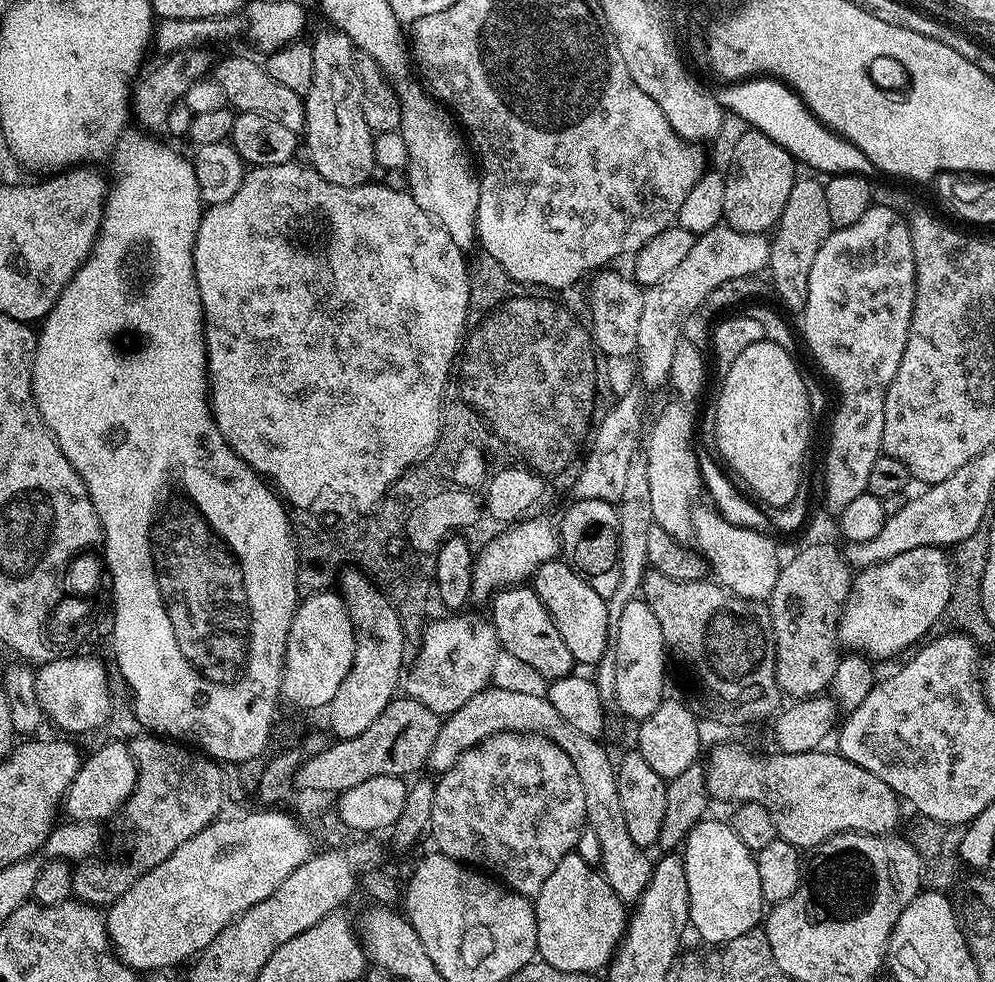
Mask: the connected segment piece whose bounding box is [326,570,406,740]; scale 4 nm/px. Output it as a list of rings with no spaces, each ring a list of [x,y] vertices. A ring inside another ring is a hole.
[[[350,570],[344,577],[339,577],[339,595],[344,597],[344,604],[356,629],[356,649],[354,662],[350,666],[350,674],[342,678],[342,686],[338,686],[338,694],[334,694],[328,703],[327,727],[336,740],[358,738],[382,710],[397,695],[396,687],[402,684],[404,664],[404,629],[406,624],[390,601],[384,597],[380,589],[363,571]]]

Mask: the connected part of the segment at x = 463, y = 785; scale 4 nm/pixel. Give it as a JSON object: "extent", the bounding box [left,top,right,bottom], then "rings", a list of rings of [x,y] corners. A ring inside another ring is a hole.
{"extent":[430,732,587,898],"rings":[[[499,732],[486,738],[478,746],[466,750],[466,754],[462,754],[450,770],[439,773],[432,807],[430,836],[436,839],[435,847],[443,856],[448,856],[451,860],[459,860],[469,866],[475,866],[477,869],[499,878],[513,892],[521,892],[524,896],[535,898],[542,890],[542,882],[546,882],[546,878],[550,878],[550,874],[554,874],[554,866],[558,866],[558,862],[562,862],[562,858],[566,858],[568,853],[575,849],[577,842],[580,841],[580,835],[585,830],[587,819],[584,783],[580,780],[578,770],[574,770],[574,762],[570,762],[566,750],[562,750],[553,740],[548,740],[545,736],[526,732]]]}

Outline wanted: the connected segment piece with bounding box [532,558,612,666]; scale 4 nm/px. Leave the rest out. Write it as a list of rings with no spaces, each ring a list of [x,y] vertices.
[[[558,558],[537,568],[532,587],[554,618],[573,661],[579,665],[597,665],[609,650],[612,636],[607,599],[598,594],[567,561]]]

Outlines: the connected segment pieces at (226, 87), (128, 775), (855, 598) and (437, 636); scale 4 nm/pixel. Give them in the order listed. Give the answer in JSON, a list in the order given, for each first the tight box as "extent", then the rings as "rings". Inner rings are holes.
[{"extent":[214,56,306,134],"rings":[[[228,56],[225,60],[217,59],[214,64],[214,79],[218,86],[222,86],[225,101],[237,113],[262,114],[262,118],[274,118],[274,122],[282,122],[286,130],[297,134],[303,133],[306,122],[304,97],[294,94],[294,90],[289,90],[287,86],[281,86],[275,78],[270,78],[263,63],[255,64],[248,56]]]},{"extent":[62,743,136,822],"rings":[[[127,743],[104,744],[92,757],[80,765],[78,774],[62,801],[63,811],[72,822],[101,822],[123,809],[124,803],[136,788],[136,759]]]},{"extent":[839,546,954,661],"rings":[[[940,546],[906,550],[906,554],[898,554],[898,558],[863,569],[853,579],[852,589],[842,605],[839,643],[843,647],[845,644],[848,650],[863,650],[877,661],[899,652],[907,653],[929,635],[927,632],[935,626],[936,619],[943,617],[951,600],[953,581],[954,568],[949,553]]]},{"extent":[406,615,502,718],"rings":[[[444,615],[448,616],[434,621],[425,630],[420,640],[420,653],[412,669],[410,664],[406,672],[407,695],[437,712],[441,718],[447,718],[466,706],[474,694],[493,683],[492,671],[496,668],[496,659],[502,656],[496,628],[485,617],[483,620],[480,616]]]}]

